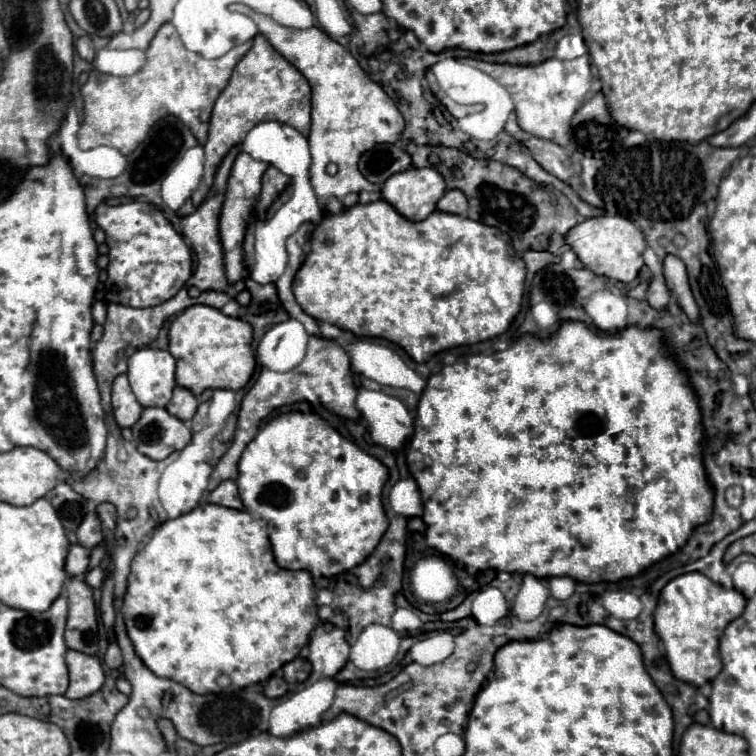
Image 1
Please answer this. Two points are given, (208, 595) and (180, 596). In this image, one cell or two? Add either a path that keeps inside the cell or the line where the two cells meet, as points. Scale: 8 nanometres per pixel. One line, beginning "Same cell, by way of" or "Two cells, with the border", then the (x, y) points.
Same cell, by way of (194, 597)

